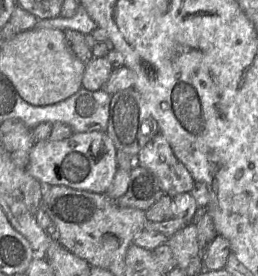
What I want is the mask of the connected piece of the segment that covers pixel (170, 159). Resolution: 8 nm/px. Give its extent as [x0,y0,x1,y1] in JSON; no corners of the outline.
[135,133,195,198]

